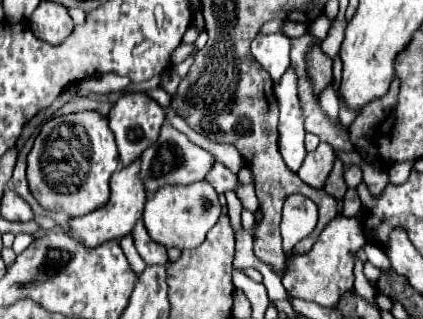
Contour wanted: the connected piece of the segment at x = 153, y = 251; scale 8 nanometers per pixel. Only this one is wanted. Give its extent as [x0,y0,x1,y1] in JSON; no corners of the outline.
[133,221,167,265]

